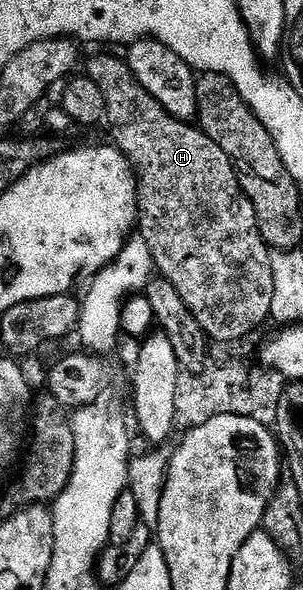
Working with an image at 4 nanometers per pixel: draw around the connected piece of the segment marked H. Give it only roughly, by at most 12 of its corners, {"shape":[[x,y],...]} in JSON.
{"shape":[[102,53],[138,234],[209,342],[271,311],[234,162]]}

